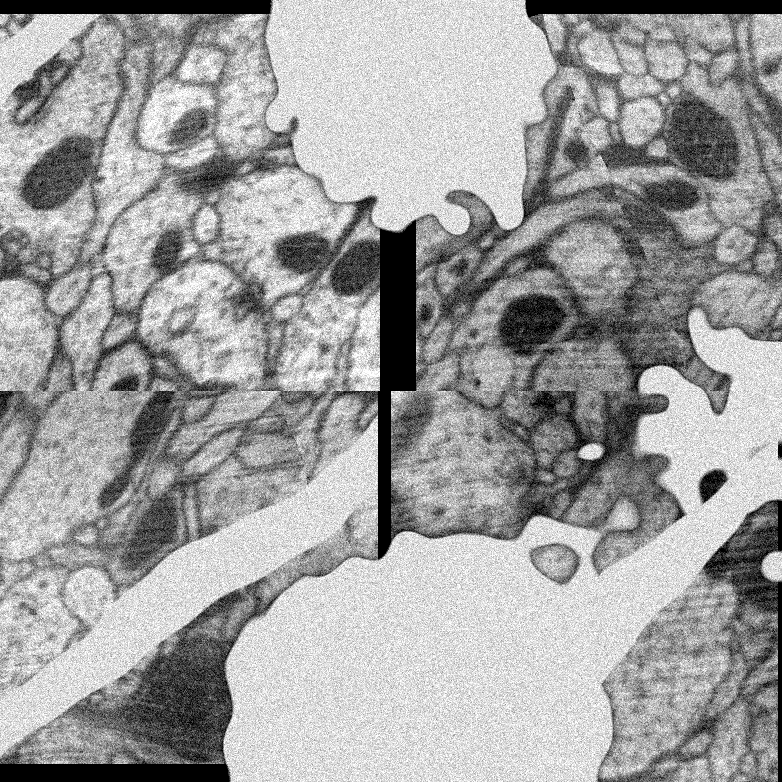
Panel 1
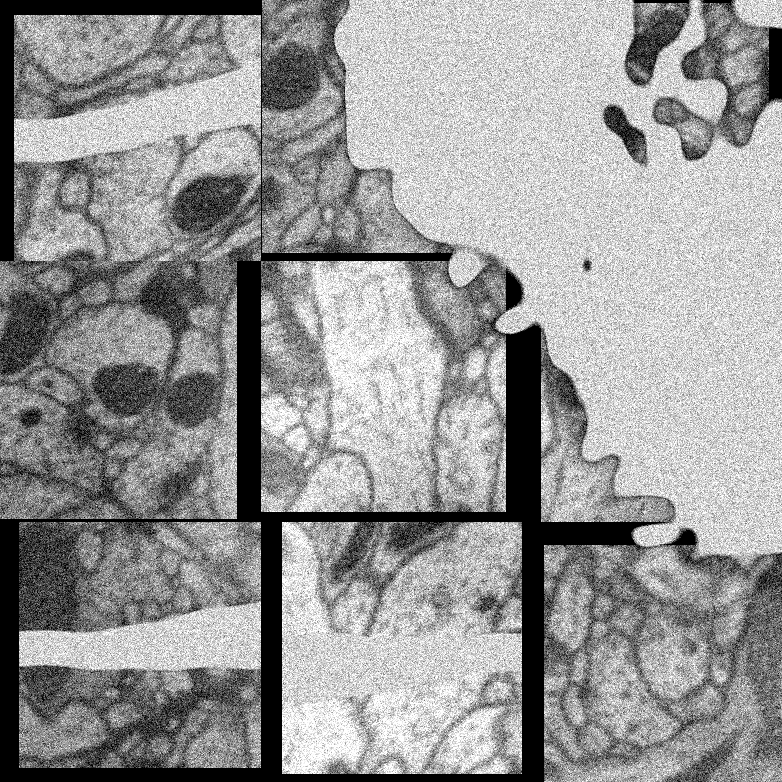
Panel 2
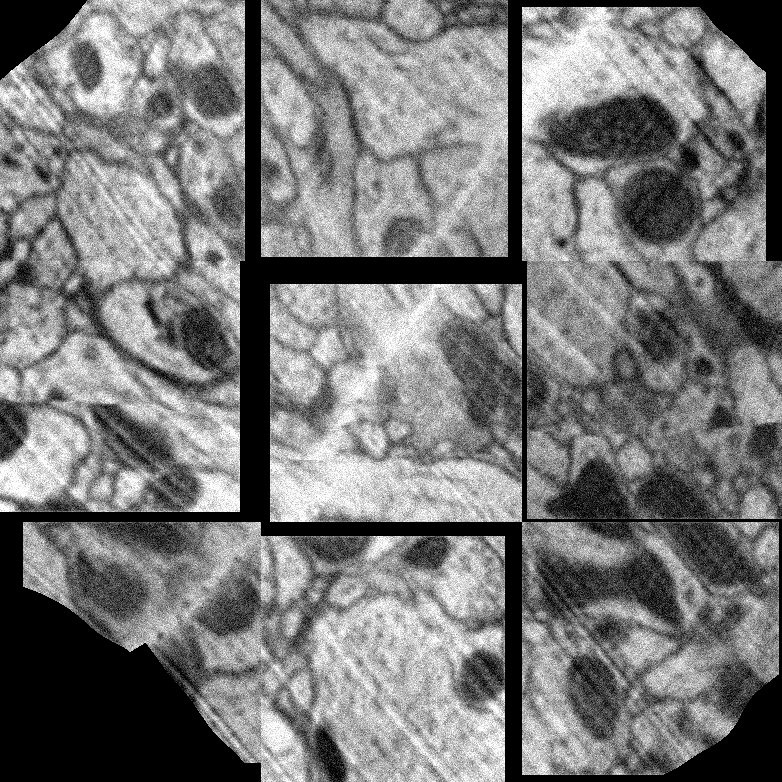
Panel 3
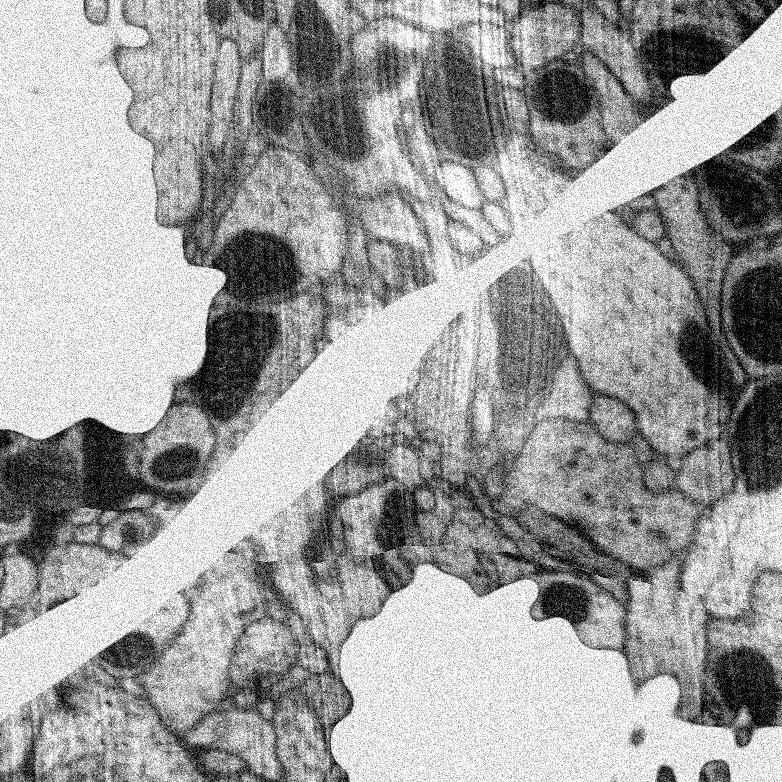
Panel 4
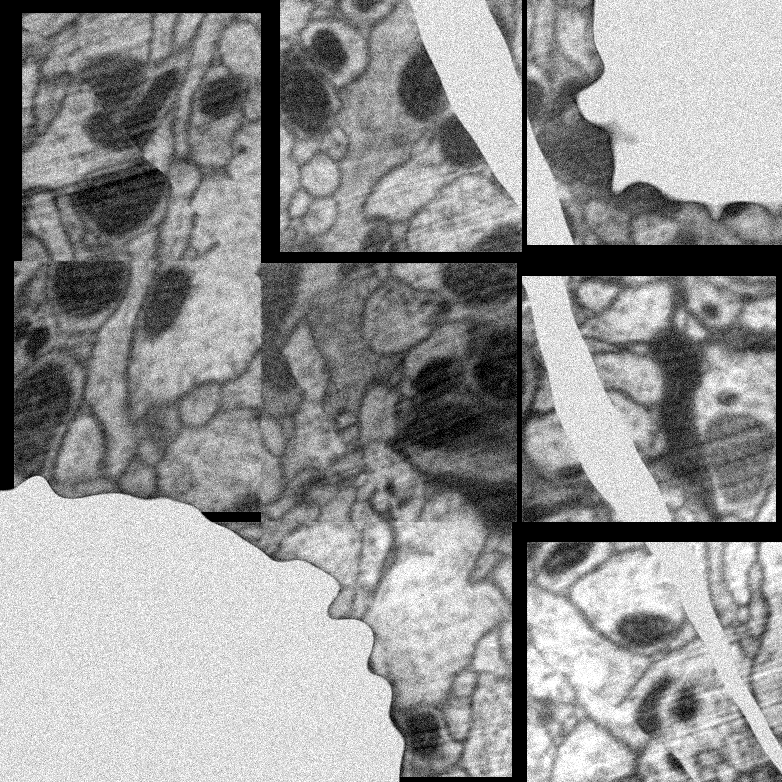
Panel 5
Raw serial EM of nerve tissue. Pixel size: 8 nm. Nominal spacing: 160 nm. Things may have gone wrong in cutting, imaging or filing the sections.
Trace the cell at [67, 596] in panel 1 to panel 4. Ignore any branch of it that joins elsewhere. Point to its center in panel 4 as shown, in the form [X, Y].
[772, 596]

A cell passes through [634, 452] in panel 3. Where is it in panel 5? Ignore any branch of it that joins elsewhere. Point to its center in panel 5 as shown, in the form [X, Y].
[320, 178]

